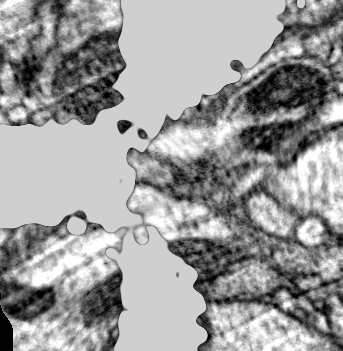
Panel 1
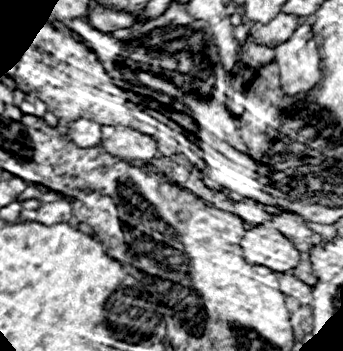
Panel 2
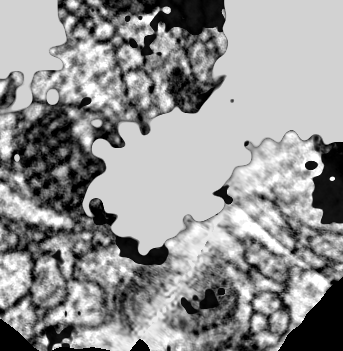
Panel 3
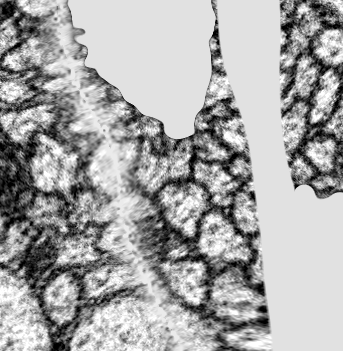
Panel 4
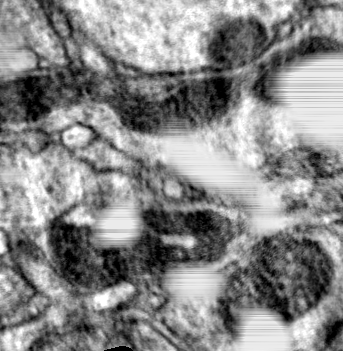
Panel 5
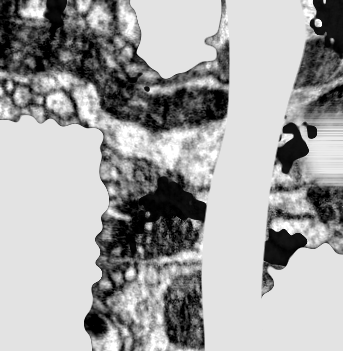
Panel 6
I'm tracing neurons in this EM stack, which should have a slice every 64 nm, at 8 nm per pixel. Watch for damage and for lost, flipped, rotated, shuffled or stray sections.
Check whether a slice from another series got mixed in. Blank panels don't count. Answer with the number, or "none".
4

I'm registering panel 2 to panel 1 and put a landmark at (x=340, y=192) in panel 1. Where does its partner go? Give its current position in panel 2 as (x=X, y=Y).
(x=77, y=90)

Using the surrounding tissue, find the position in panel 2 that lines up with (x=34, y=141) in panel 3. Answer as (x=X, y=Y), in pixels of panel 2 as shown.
(x=139, y=45)

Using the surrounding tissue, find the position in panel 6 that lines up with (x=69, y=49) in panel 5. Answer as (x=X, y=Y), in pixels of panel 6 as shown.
(x=80, y=10)

